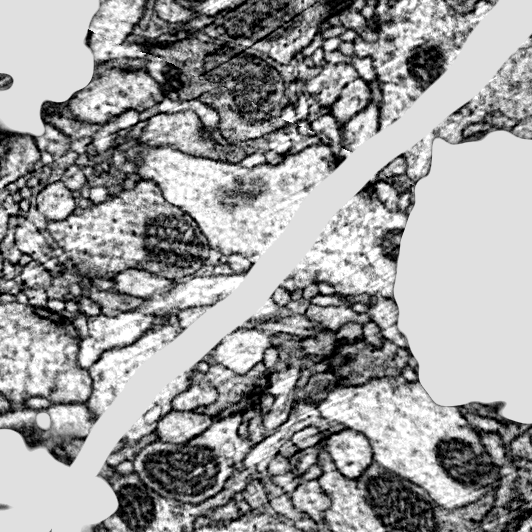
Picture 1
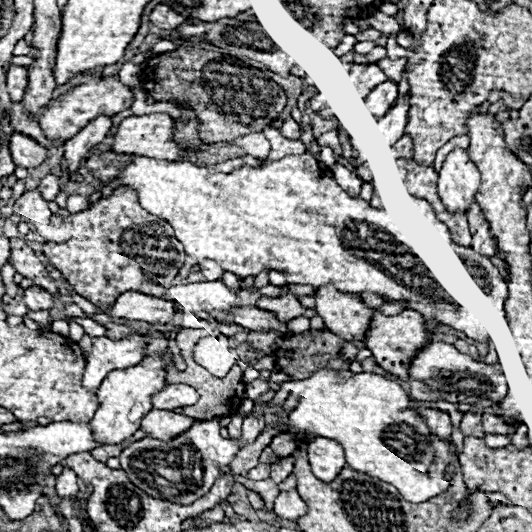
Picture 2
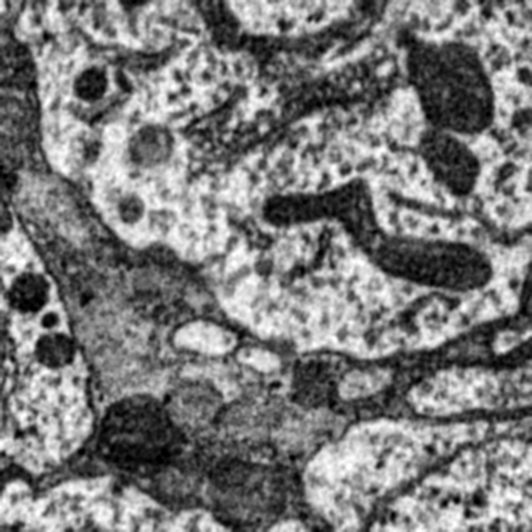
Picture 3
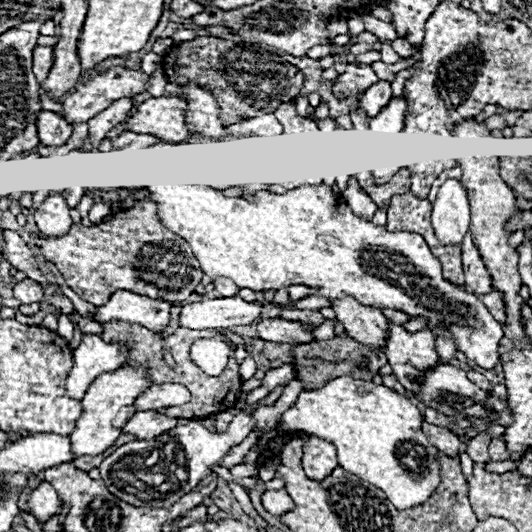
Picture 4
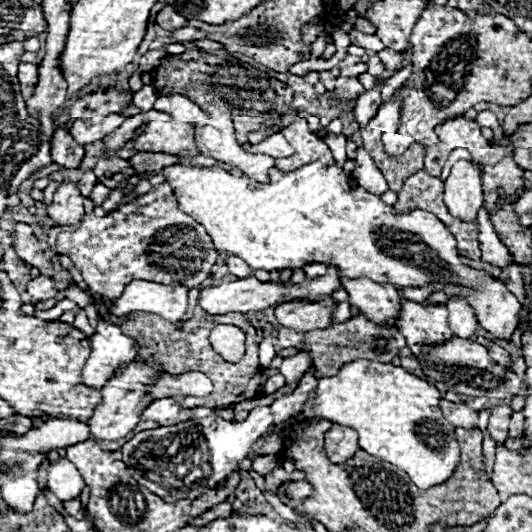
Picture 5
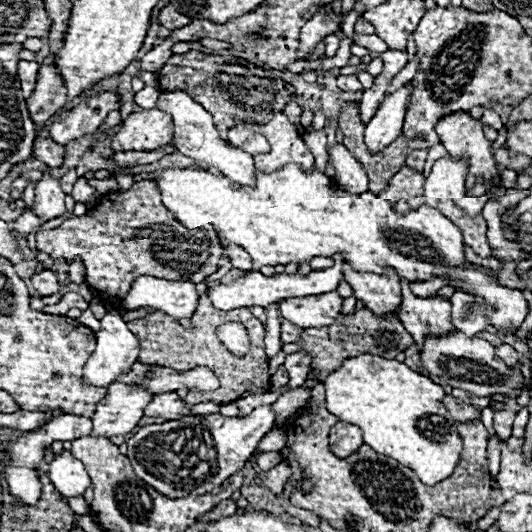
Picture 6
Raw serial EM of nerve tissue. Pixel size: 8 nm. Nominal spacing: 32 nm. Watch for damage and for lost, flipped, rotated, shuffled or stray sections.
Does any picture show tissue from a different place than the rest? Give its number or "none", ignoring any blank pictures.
3

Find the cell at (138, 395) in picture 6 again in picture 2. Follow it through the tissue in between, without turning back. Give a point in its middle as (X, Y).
(123, 401)

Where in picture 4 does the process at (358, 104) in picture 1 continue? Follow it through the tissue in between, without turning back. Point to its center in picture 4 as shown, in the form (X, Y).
(376, 98)

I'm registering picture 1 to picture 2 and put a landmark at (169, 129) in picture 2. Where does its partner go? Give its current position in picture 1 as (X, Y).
(194, 126)

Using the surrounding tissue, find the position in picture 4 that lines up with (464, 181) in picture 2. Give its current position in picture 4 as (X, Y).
(456, 216)

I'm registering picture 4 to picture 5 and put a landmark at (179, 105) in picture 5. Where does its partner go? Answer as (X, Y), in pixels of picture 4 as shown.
(190, 89)

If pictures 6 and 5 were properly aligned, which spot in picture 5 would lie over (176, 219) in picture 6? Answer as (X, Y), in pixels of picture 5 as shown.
(196, 220)

